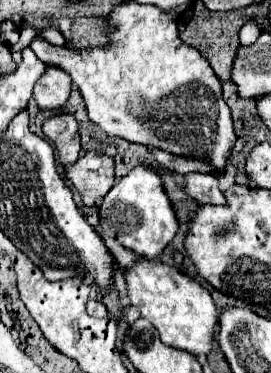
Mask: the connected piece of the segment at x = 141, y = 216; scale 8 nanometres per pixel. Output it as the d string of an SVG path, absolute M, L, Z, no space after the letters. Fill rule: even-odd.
M136 166L112 186L100 206L100 224L108 236L144 258L160 256L178 232L178 218L164 190L164 182L160 174L148 166Z

